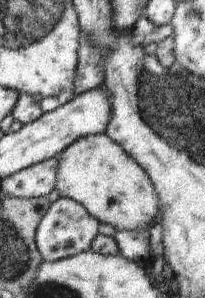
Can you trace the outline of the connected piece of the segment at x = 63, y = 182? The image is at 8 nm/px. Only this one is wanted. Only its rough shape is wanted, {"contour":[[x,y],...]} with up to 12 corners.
{"contour":[[107,133],[61,153],[56,189],[115,230],[160,209],[148,174]]}

